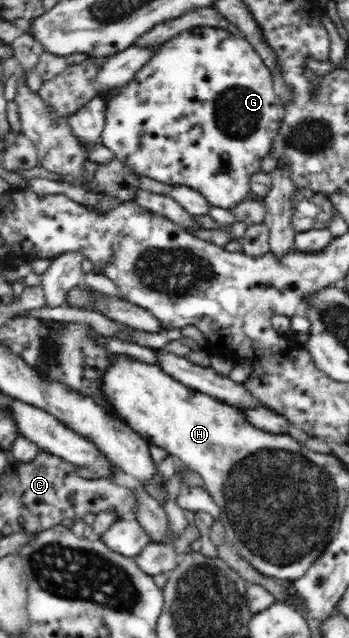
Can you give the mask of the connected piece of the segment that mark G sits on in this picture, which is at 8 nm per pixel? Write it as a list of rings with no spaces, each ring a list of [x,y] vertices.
[[[193,27],[164,42],[160,50],[153,54],[152,58],[136,72],[132,80],[124,85],[114,98],[110,98],[106,106],[101,142],[111,150],[116,159],[134,170],[138,176],[146,176],[170,186],[190,187],[202,194],[211,206],[220,206],[228,210],[240,204],[246,198],[246,194],[251,192],[250,180],[256,172],[260,172],[263,158],[270,154],[282,118],[282,108],[278,106],[277,96],[273,90],[272,74],[264,65],[262,58],[243,36],[231,34],[227,29],[217,27]]]

